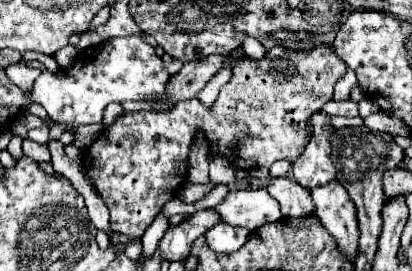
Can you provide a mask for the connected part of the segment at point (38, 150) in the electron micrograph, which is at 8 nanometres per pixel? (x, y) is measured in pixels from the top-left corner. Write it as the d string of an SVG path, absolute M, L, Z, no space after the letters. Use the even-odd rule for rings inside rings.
M24 139L22 149L24 149L24 155L26 155L26 157L30 157L30 159L34 159L34 161L38 161L38 163L52 159L52 155L50 155L50 151L48 151L46 145L34 143L34 141L30 141L30 139Z

